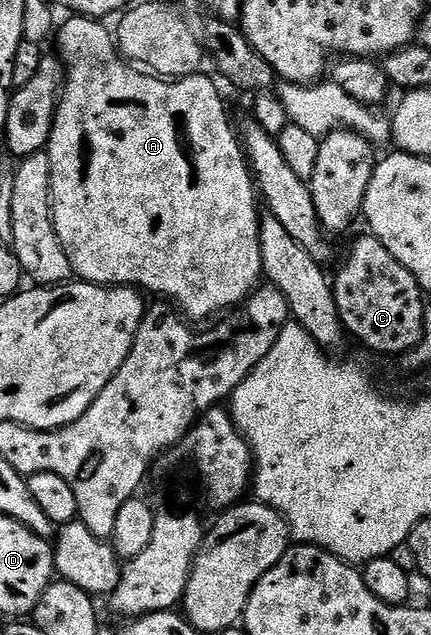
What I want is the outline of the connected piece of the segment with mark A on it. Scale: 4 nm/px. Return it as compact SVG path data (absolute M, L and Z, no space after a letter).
M70 17L70 20L63 27L61 24L56 31L56 51L66 72L66 82L62 85L62 94L58 100L50 142L46 145L45 153L52 165L50 204L60 245L64 245L64 253L68 253L68 261L79 280L101 283L104 287L132 287L143 293L151 291L154 297L165 297L186 317L199 315L206 319L209 315L221 316L243 303L263 278L258 228L260 199L256 194L254 176L244 148L236 134L235 124L230 124L226 103L212 80L205 79L202 73L195 73L184 79L171 81L131 65L120 54L111 28L109 31L102 23L105 22L94 17Z

